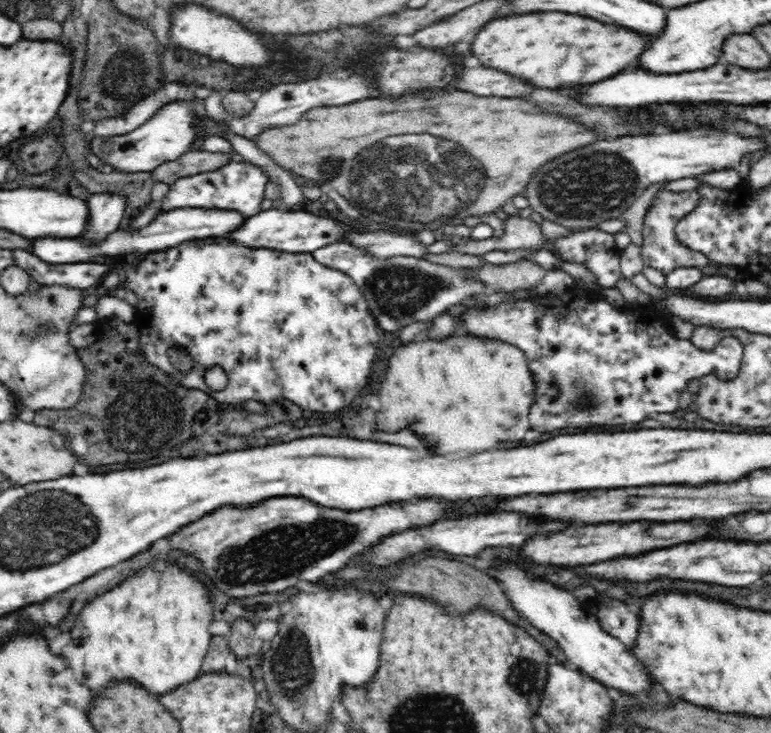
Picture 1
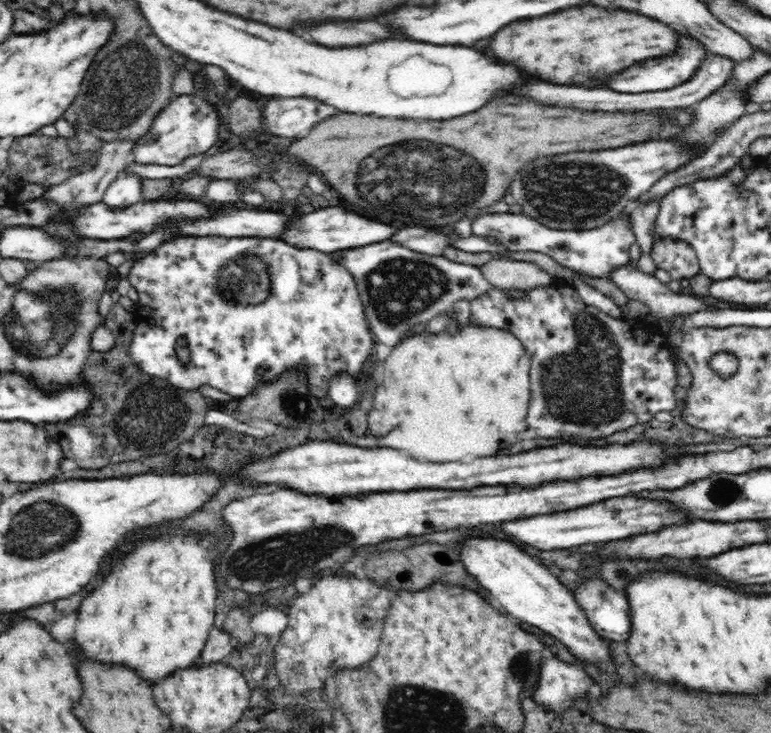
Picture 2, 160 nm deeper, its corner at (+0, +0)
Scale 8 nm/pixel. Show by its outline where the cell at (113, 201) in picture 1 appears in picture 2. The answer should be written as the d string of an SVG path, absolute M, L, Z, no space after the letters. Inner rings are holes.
M120 171L118 177L104 192L102 203L114 209L123 209L143 200L143 178L134 172Z

